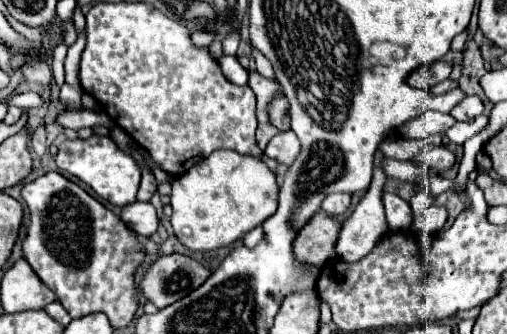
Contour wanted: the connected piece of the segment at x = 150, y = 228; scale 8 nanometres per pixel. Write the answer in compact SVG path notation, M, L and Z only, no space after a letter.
M134 202L122 208L122 222L136 234L152 236L158 228L158 214L150 202Z

